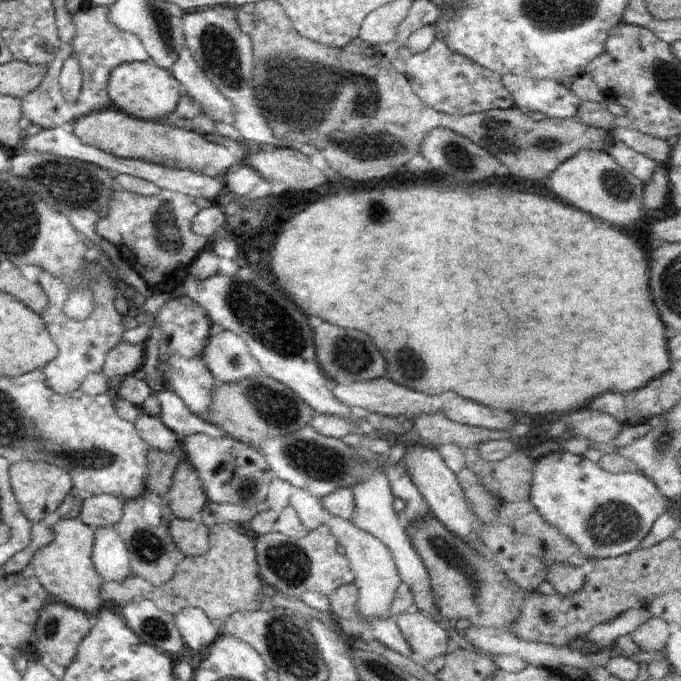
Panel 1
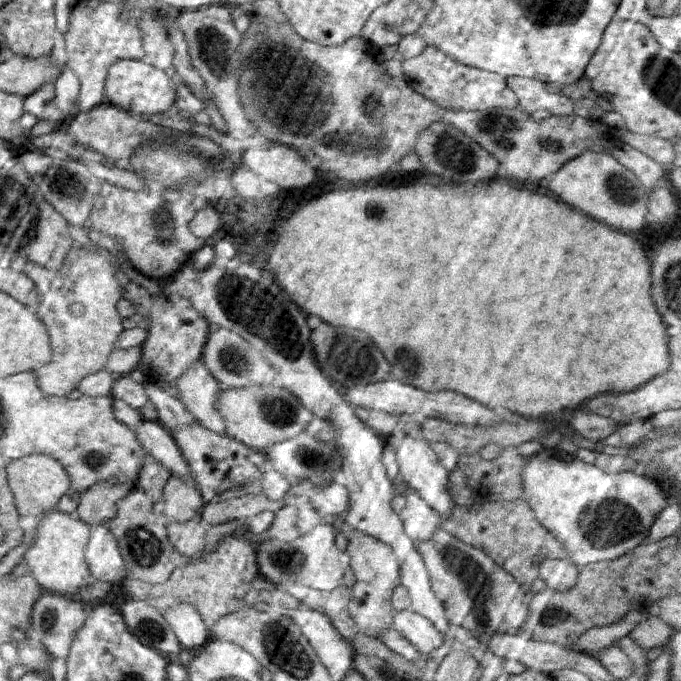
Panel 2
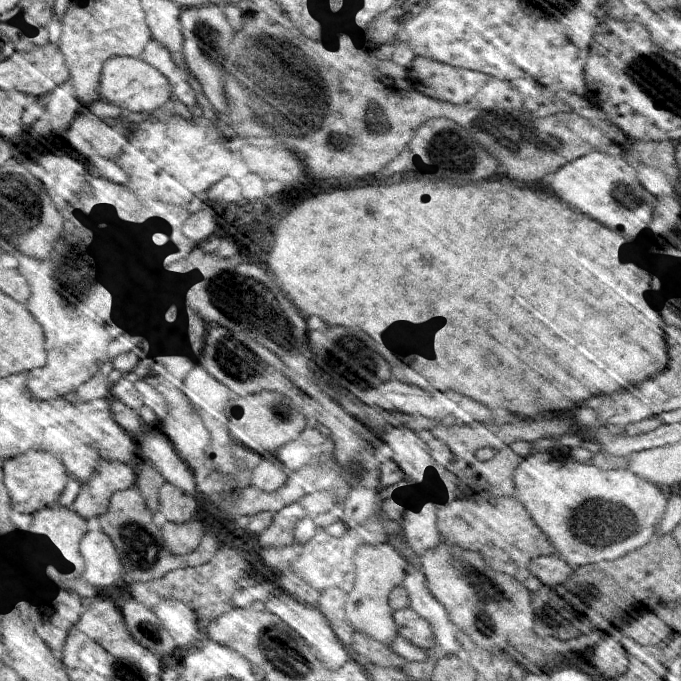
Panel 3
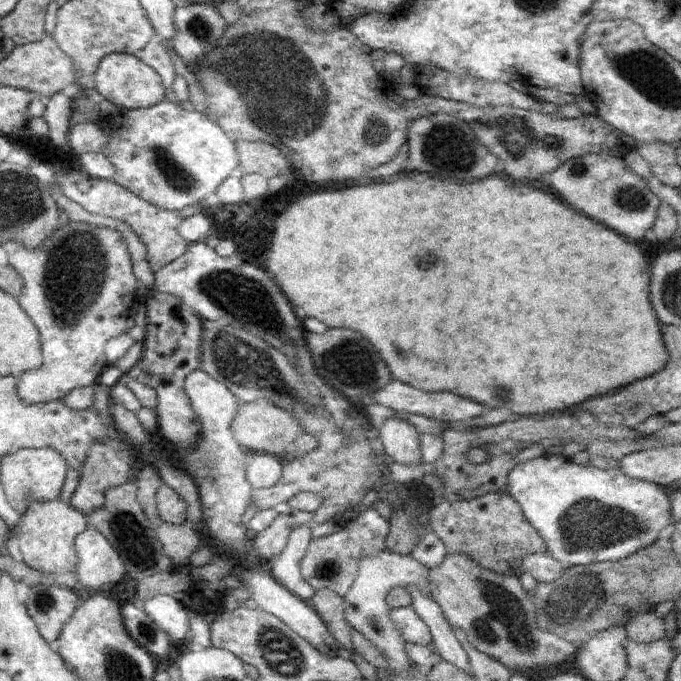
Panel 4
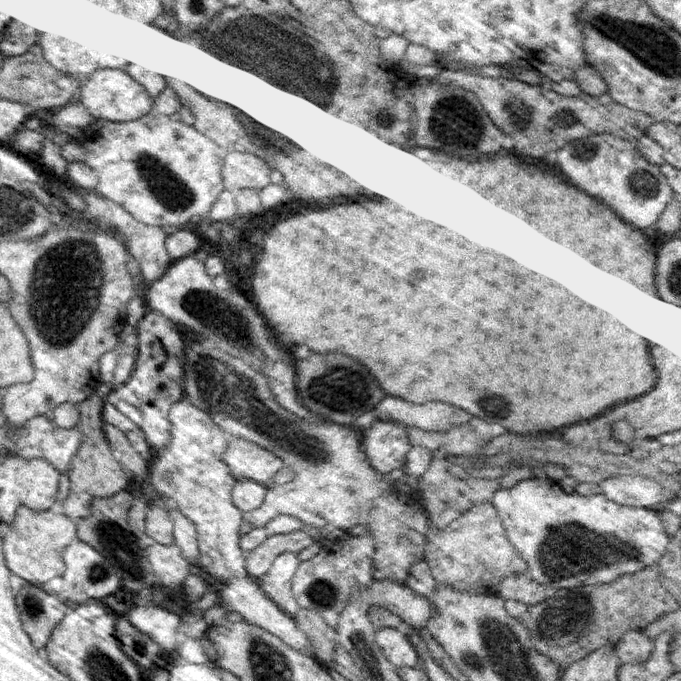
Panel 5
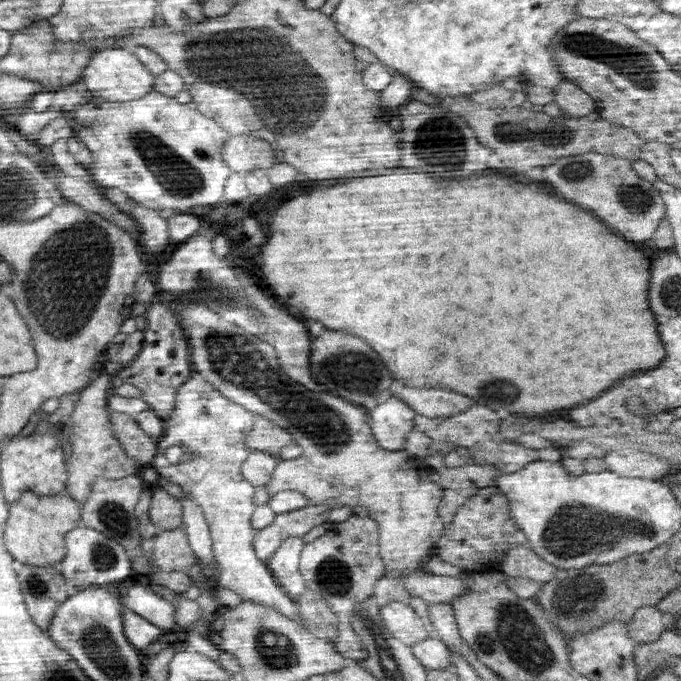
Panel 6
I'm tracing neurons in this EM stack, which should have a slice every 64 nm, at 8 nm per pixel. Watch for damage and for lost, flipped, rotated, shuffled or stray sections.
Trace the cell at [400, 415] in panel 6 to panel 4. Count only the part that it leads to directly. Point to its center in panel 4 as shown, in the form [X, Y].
[401, 440]

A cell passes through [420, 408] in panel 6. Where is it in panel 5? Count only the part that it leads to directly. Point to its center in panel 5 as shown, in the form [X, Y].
[439, 417]

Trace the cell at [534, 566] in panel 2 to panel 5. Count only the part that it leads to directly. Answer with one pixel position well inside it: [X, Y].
[473, 554]

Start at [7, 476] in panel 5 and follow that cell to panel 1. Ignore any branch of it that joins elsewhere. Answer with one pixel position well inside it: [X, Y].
[40, 488]

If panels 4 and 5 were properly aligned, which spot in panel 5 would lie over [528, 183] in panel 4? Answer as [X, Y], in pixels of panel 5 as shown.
[537, 164]

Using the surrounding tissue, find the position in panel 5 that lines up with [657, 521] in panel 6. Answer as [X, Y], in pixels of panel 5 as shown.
[646, 544]

